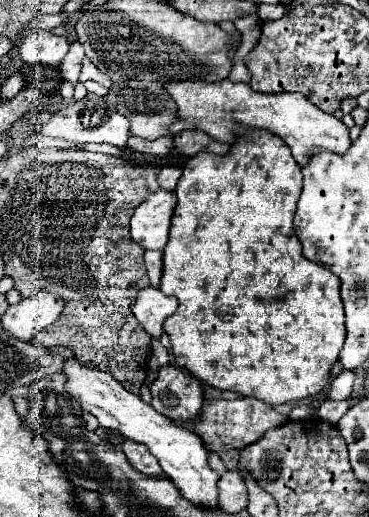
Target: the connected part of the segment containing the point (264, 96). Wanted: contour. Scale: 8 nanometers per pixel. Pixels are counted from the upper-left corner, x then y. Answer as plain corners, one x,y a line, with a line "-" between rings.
230,79
218,83
204,81
172,81
166,83
168,93
178,105
178,113
184,121
190,121
198,129
222,143
236,143
236,127
240,131
264,129
278,135
292,151
298,165
306,165
310,155
320,151
346,153
350,147
348,127
330,113
324,113
312,105
302,93
258,93
248,83
234,83

